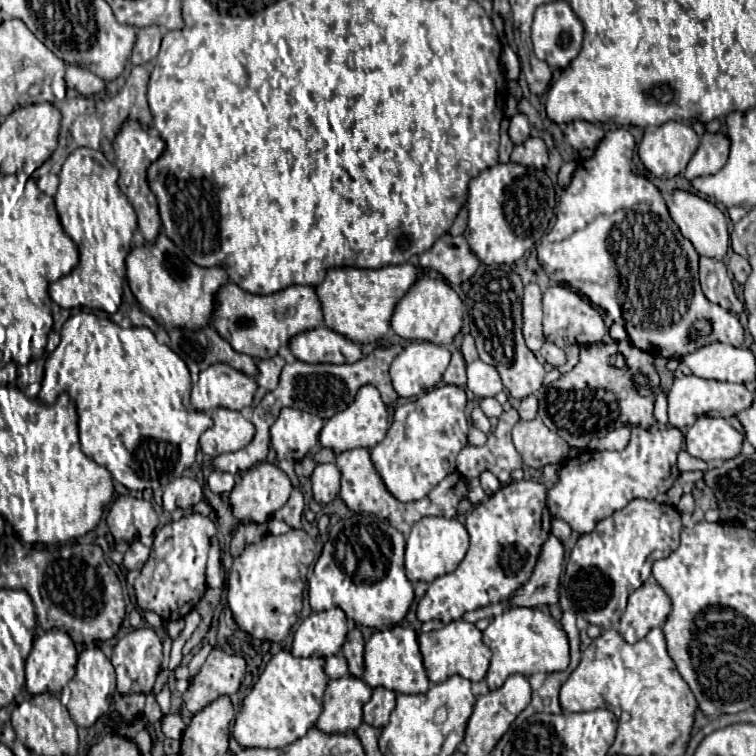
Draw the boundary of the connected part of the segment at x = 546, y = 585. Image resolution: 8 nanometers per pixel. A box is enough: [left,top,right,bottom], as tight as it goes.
[508,534,564,608]

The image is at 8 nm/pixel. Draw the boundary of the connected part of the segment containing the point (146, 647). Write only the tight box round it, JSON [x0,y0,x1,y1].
[112,628,162,694]

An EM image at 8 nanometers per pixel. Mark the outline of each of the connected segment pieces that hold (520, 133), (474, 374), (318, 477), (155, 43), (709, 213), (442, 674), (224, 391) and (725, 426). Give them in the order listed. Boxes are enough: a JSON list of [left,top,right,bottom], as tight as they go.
[[510,112,530,140],[466,360,504,398],[312,464,340,504],[130,26,162,64],[666,190,730,260],[418,622,490,682],[191,364,258,412],[686,416,744,460]]

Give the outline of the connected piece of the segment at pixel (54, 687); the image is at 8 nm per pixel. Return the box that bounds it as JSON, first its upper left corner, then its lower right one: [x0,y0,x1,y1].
[26,630,76,694]

